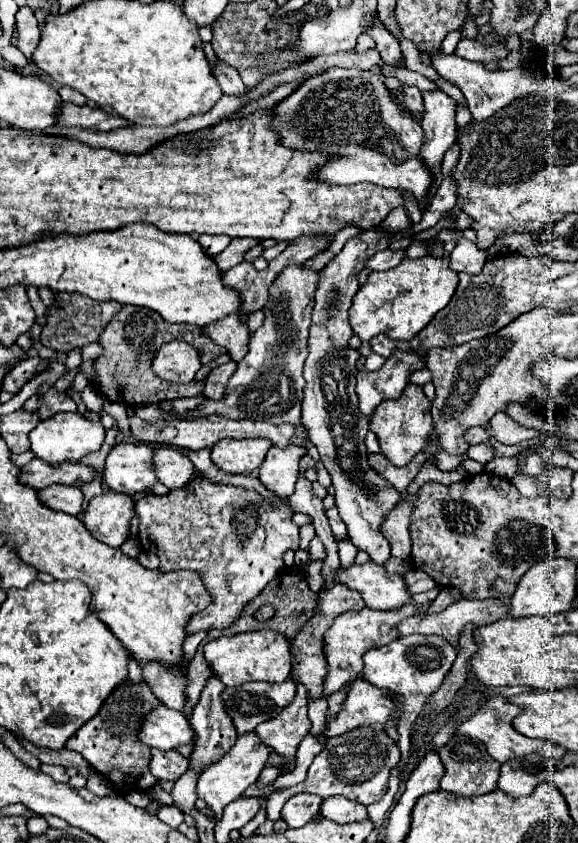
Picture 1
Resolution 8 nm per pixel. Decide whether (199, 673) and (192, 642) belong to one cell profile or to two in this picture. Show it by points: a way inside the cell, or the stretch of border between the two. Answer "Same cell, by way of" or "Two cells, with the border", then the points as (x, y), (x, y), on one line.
Two cells, with the border (187, 664), (190, 663), (190, 661), (193, 660), (193, 658), (195, 657), (199, 644), (204, 642)

